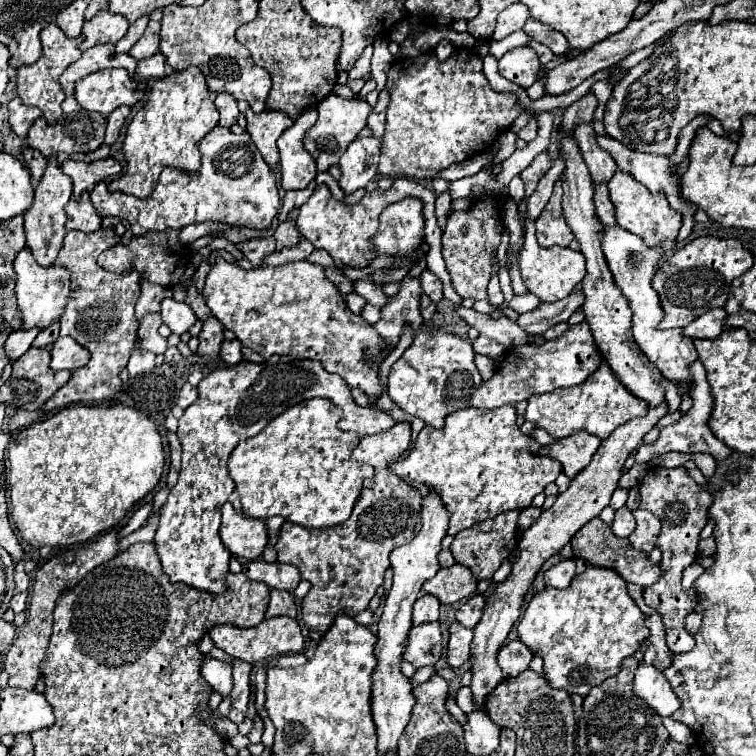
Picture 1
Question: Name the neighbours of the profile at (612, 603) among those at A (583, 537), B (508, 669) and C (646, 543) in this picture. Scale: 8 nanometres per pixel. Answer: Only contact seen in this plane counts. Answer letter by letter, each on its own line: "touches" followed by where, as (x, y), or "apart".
A: touches (610, 568)
B: touches (526, 645)
C: apart

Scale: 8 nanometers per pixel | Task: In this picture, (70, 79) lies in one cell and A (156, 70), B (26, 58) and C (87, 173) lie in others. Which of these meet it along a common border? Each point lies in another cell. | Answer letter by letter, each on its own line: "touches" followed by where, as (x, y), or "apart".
A: touches (135, 69)
B: apart
C: apart

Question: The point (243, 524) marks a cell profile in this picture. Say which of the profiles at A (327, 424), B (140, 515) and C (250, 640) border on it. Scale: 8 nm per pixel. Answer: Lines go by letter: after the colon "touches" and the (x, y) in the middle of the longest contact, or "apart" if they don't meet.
A: touches (253, 517)
B: apart
C: apart

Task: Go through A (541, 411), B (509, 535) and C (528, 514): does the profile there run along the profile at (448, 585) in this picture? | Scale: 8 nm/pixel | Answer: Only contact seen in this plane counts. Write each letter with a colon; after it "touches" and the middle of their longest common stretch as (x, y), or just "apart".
A: apart
B: touches (469, 569)
C: apart

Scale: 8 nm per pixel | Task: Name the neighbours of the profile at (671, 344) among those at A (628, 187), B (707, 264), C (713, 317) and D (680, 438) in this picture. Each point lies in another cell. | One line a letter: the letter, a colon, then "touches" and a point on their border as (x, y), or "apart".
A: touches (639, 236)
B: touches (661, 303)
C: touches (687, 335)
D: touches (689, 372)

